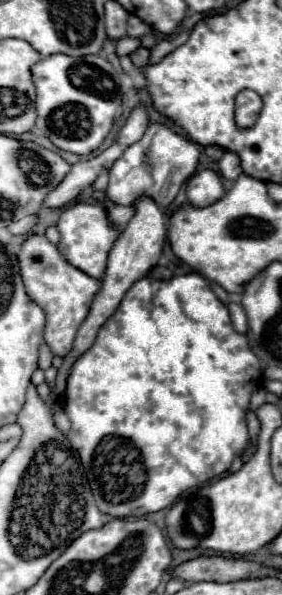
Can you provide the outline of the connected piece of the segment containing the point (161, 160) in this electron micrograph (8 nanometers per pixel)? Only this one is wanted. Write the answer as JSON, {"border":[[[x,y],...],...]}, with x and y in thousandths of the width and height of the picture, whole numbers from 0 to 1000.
{"border":[[[532,208],[518,225],[411,269],[390,286],[376,333],[404,343],[461,346],[496,329],[546,333],[567,346],[603,346],[638,313],[688,292],[709,266],[709,249],[674,232],[617,222],[589,208]]]}

